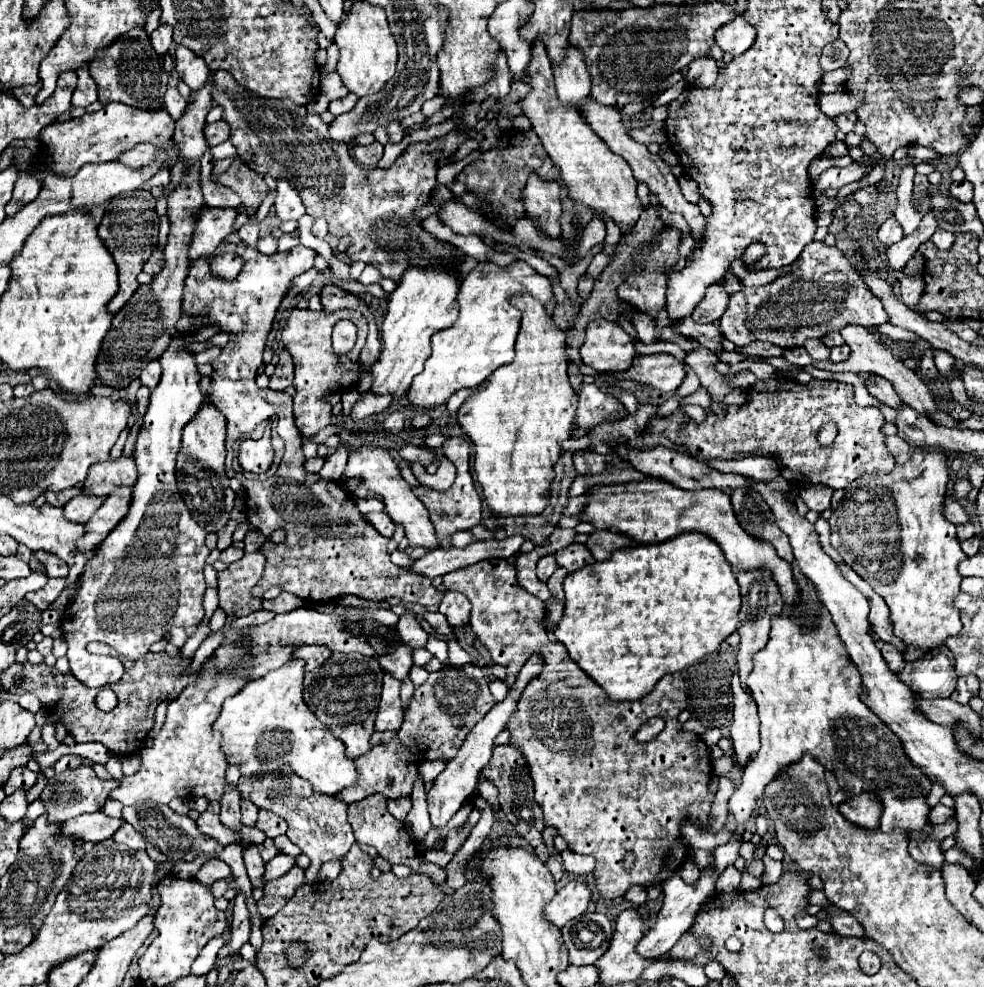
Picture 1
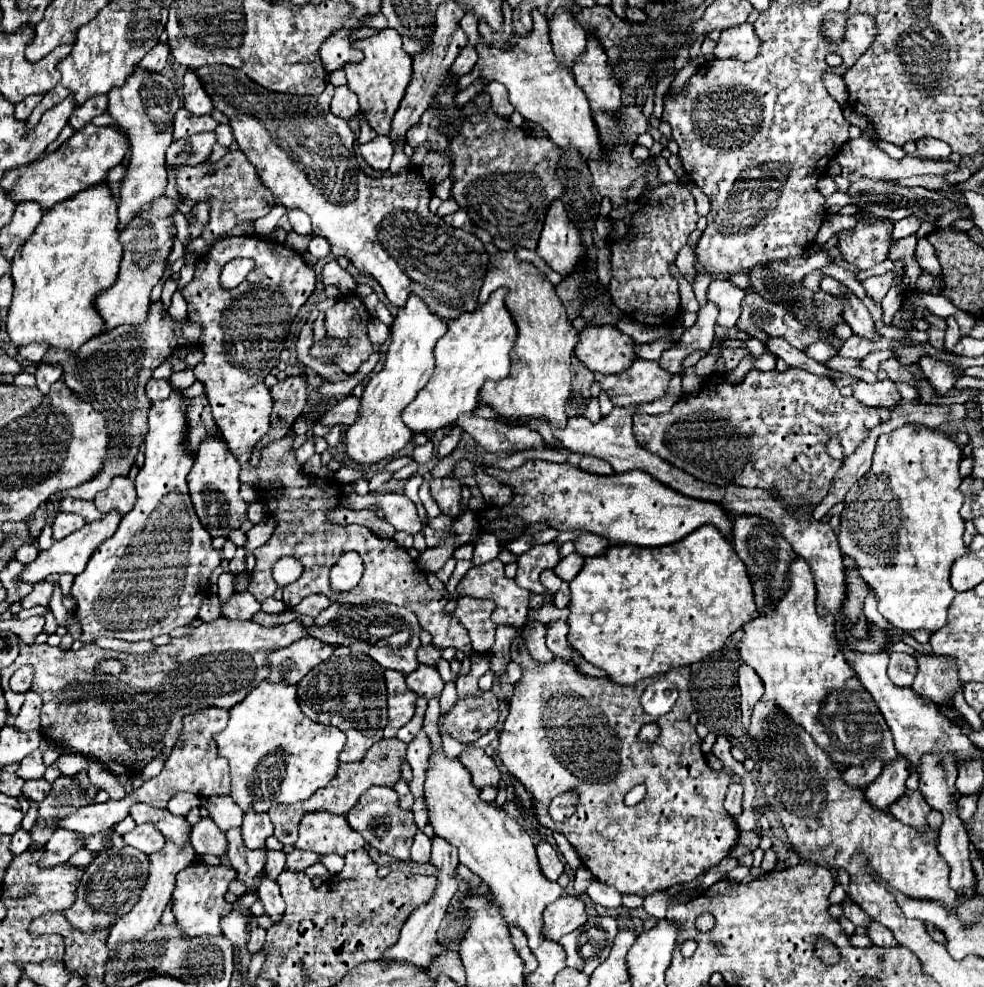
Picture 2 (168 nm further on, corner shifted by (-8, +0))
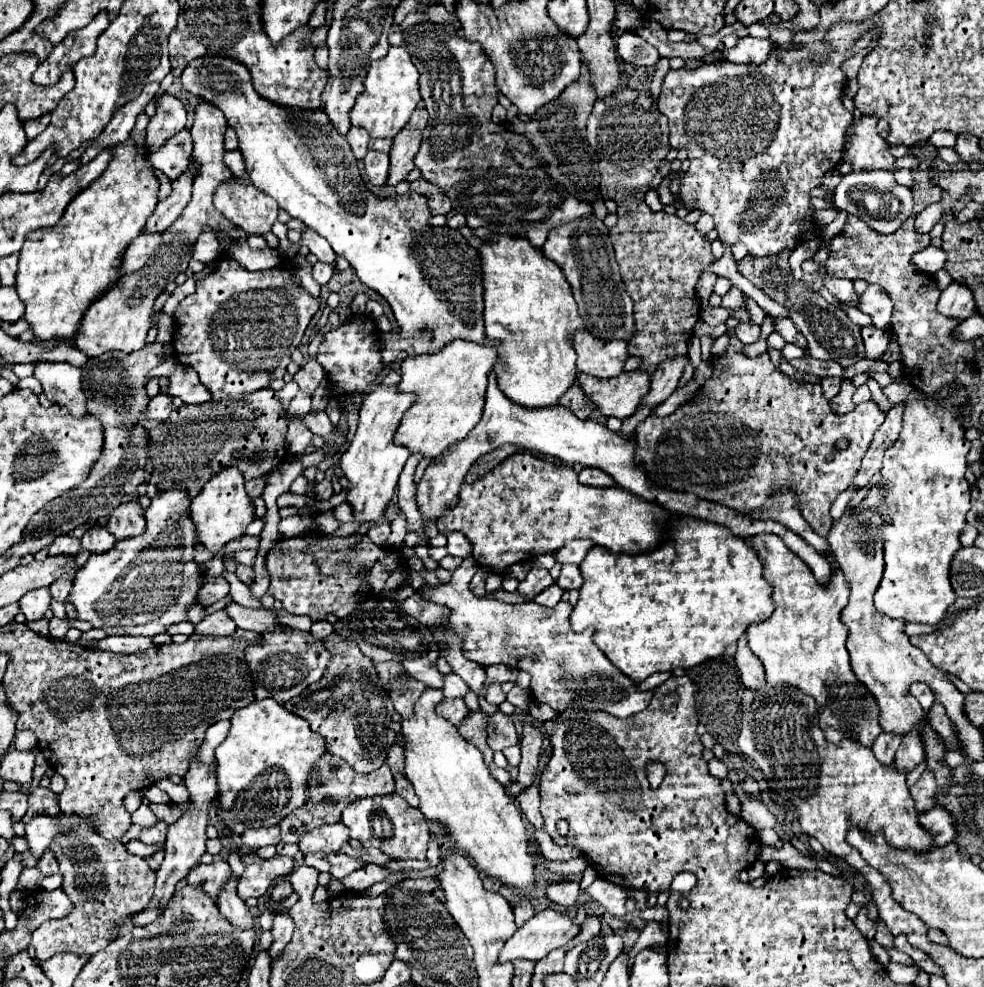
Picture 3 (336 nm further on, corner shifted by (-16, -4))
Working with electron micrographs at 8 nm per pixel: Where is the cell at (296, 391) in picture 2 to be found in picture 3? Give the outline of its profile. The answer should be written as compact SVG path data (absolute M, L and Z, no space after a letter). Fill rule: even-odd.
M272 389L252 393L252 397L244 397L244 401L224 399L182 405L174 409L164 423L148 429L148 461L144 467L146 483L156 485L160 491L184 489L190 497L196 497L206 481L230 463L240 469L246 481L264 477L286 457L286 427L278 393ZM234 449L242 449L246 455L256 455L256 461L234 459Z

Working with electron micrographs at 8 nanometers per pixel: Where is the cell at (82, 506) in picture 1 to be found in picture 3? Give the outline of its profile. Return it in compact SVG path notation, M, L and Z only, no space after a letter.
M60 535L54 539L54 543L48 547L48 555L58 555L58 553L68 553L68 557L74 557L78 553L80 541L70 537L70 535Z

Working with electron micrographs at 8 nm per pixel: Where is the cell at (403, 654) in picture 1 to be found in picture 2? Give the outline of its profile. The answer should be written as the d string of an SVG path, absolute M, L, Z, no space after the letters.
M420 663L418 669L414 669L412 673L406 675L406 685L412 691L416 691L418 695L424 695L424 697L430 699L434 695L440 695L442 687L444 687L444 681L442 681L440 673L436 671L436 667Z

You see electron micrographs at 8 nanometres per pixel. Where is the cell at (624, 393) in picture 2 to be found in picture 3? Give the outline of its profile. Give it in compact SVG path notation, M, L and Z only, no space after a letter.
M640 369L612 379L598 379L578 373L576 381L600 415L618 419L630 417L638 409L642 397L650 391L650 375Z

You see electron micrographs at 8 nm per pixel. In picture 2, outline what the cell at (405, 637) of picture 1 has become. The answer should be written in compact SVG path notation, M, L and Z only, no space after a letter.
M432 643L430 645L420 645L418 649L418 661L426 665L436 665L436 661L442 657L442 649L436 649Z

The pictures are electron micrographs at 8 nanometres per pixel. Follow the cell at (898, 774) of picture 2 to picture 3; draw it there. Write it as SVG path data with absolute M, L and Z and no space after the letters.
M906 733L896 751L894 765L900 769L900 773L910 773L920 761L924 761L924 743L920 741L920 733Z

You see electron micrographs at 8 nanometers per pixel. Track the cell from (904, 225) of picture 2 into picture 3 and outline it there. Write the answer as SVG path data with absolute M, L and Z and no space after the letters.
M934 203L934 205L928 205L918 217L916 217L916 231L918 233L930 233L932 227L942 219L942 205L940 203Z

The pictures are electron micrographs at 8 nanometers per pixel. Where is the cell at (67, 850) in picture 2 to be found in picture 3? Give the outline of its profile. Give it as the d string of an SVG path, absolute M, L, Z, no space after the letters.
M50 851L44 853L44 857L38 861L36 867L40 869L40 873L42 873L44 877L58 873L58 863L56 863L56 859L54 859L54 853L50 853Z

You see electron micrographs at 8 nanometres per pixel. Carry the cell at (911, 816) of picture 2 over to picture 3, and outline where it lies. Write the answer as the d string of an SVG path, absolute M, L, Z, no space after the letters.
M928 769L922 773L922 777L916 781L914 787L910 787L910 795L914 799L914 807L918 813L932 809L934 803L934 793L936 793L936 779L932 777L932 773L928 773Z

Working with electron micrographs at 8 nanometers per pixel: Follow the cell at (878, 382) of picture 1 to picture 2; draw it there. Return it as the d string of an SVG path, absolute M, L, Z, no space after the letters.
M836 355L830 361L826 361L826 365L832 367L832 369L836 369L836 371L842 371L842 373L854 377L854 379L864 379L868 383L876 383L876 375L872 371L864 369L858 359L844 359L844 357Z

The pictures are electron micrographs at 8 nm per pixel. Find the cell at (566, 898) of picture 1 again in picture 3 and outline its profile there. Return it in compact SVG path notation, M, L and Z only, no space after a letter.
M552 909L536 913L528 919L514 935L506 941L500 951L500 963L514 959L540 961L550 951L564 947L570 939L576 937L580 927L572 923L572 919L564 913L556 913Z

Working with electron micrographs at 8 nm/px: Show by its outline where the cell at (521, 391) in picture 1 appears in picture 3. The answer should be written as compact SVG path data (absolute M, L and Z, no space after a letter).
M492 235L484 239L480 247L480 259L482 259L486 337L500 341L498 345L500 367L496 367L500 391L506 391L506 397L510 401L524 407L556 405L558 399L574 383L576 353L572 349L572 335L584 329L584 323L580 321L580 315L578 315L578 305L572 297L572 291L564 273L556 263L546 259L540 249L528 245L524 237Z

